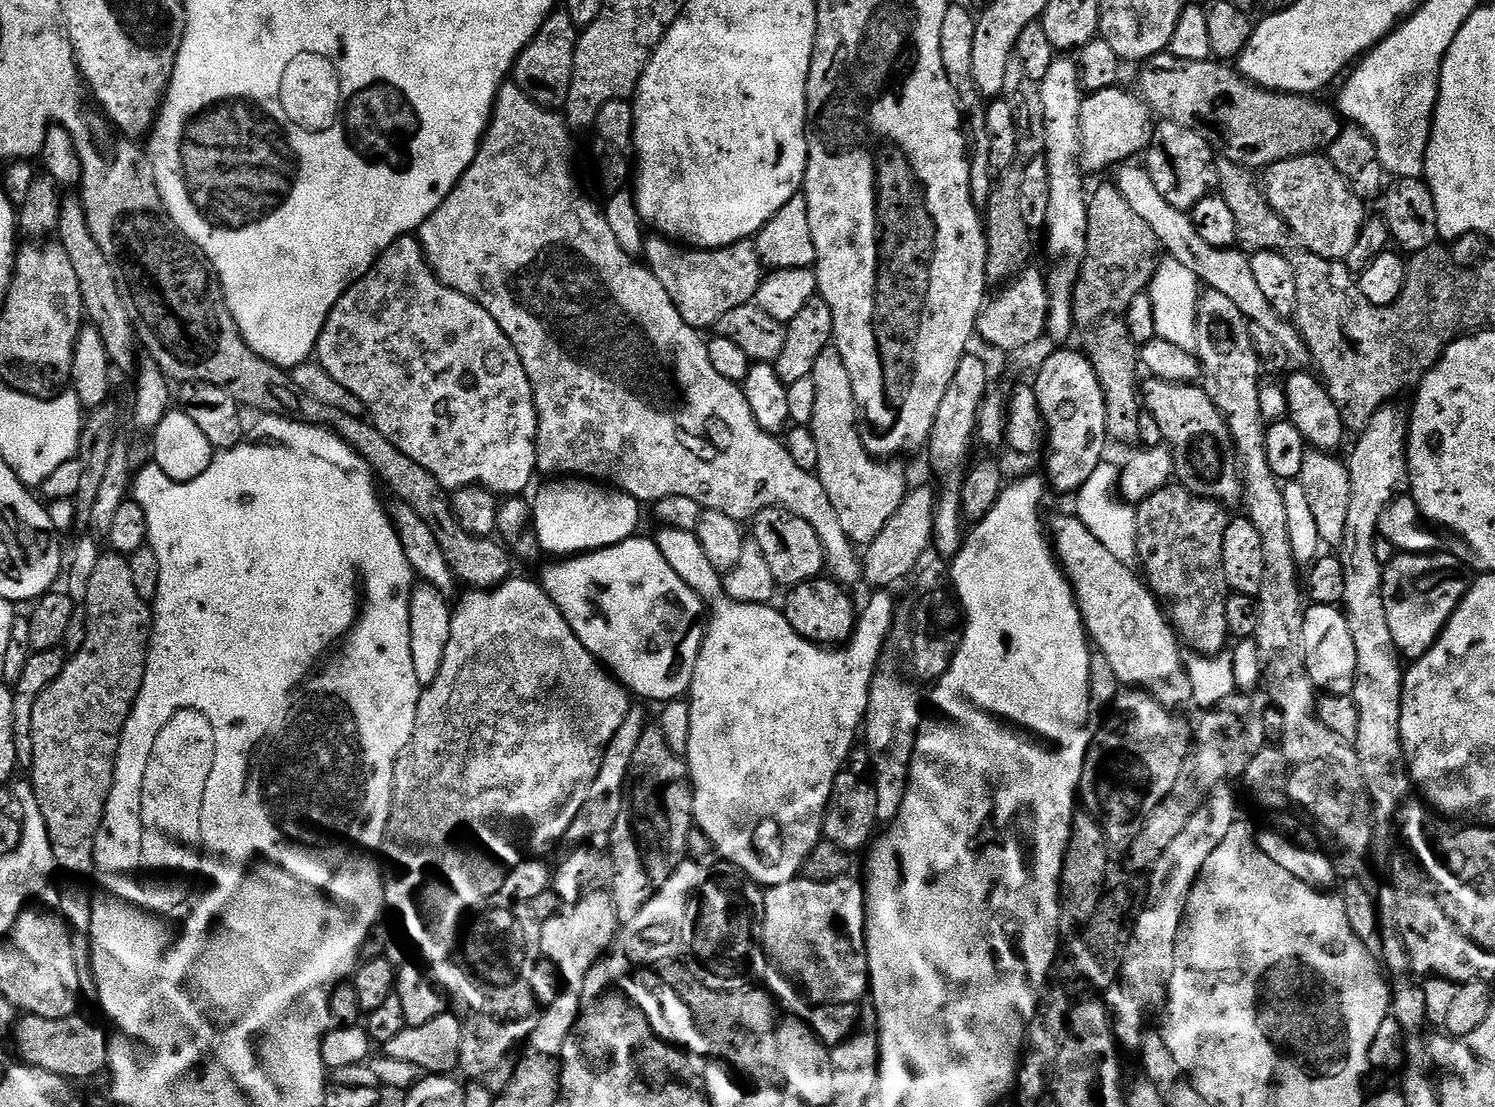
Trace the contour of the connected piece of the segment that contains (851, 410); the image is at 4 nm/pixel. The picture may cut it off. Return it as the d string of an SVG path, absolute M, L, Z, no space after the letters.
M829 346L818 354L811 374L814 388L814 418L811 422L814 442L818 446L818 466L815 475L822 482L822 490L830 500L838 523L857 546L867 546L882 534L886 522L904 501L904 472L899 463L885 462L868 455L864 443L860 441L856 401L852 398L852 387L846 374L846 366L836 352Z

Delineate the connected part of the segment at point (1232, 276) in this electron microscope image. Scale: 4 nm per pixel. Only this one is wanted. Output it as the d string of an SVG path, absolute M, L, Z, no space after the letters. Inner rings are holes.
M1128 162L1117 172L1120 173L1117 174L1116 181L1114 181L1115 187L1126 198L1126 202L1130 202L1130 210L1134 210L1138 218L1142 218L1146 226L1150 226L1150 230L1154 232L1159 241L1159 247L1164 252L1168 251L1167 255L1171 259L1186 266L1186 270L1195 274L1197 281L1205 289L1213 288L1218 294L1224 294L1226 298L1230 298L1230 302L1238 306L1240 313L1251 323L1262 326L1267 333L1272 334L1288 351L1289 357L1296 358L1296 356L1305 355L1306 349L1299 332L1266 302L1262 290L1258 287L1258 282L1254 279L1253 271L1250 270L1250 259L1243 251L1236 252L1235 247L1215 248L1203 241L1198 235L1198 230L1194 230L1191 215L1170 206L1170 202L1166 202L1166 198L1158 194L1158 189L1154 186L1147 167L1140 165L1139 168L1136 162Z

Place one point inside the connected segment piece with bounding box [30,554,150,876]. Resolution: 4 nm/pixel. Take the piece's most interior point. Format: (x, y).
(76, 724)

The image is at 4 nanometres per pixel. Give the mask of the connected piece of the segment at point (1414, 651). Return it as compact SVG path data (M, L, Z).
M1396 554L1393 555L1393 560L1390 561L1389 564L1387 561L1382 568L1382 575L1380 578L1380 598L1382 600L1382 606L1384 607L1386 626L1390 626L1390 638L1394 642L1396 651L1408 662L1420 659L1420 657L1425 656L1425 654L1431 650L1432 644L1440 636L1440 631L1444 629L1444 623L1454 614L1454 610L1460 605L1460 599L1465 596L1470 587L1469 577L1464 577L1464 572L1466 573L1465 565L1461 564L1460 561L1451 554L1445 554L1445 556L1440 555L1441 554Z

